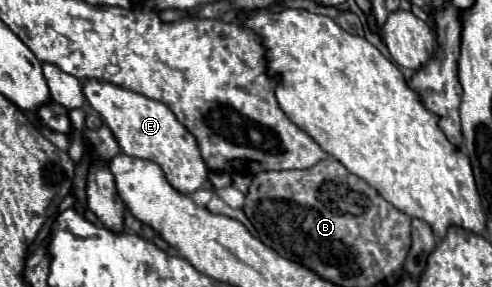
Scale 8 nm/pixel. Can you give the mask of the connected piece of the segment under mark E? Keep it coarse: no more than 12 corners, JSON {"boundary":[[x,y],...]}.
{"boundary":[[111,82],[83,94],[127,156],[181,194],[211,188],[193,134],[163,102]]}

